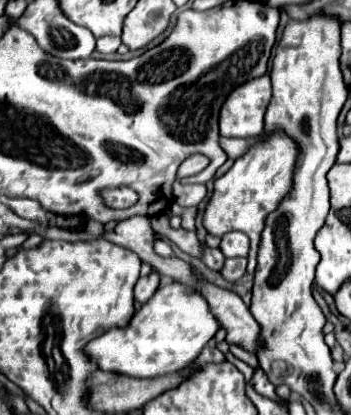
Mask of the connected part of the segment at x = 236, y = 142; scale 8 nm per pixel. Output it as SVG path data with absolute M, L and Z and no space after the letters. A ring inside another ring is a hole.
M221 137L221 139L219 139L219 143L221 143L223 151L225 151L231 159L241 157L241 155L249 149L249 145L251 145L251 143L255 143L255 141L257 141L257 139L247 139L247 141L243 141L243 139L225 139L225 137Z

